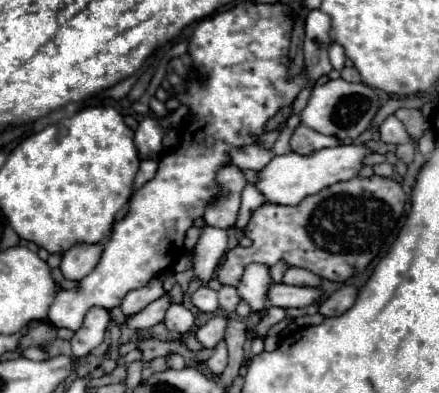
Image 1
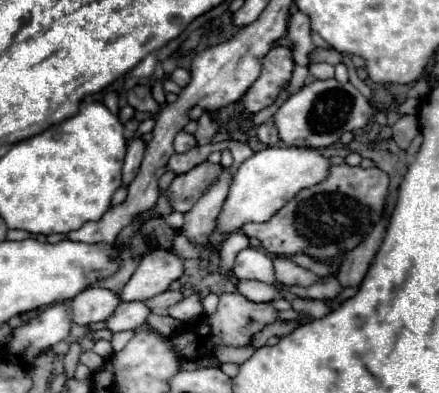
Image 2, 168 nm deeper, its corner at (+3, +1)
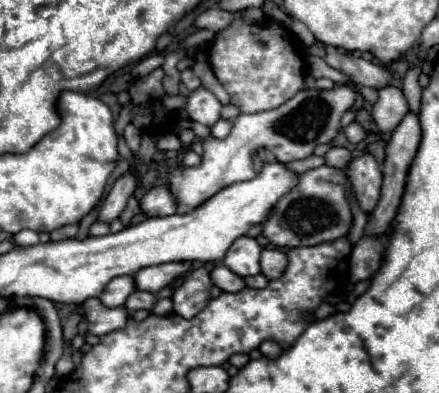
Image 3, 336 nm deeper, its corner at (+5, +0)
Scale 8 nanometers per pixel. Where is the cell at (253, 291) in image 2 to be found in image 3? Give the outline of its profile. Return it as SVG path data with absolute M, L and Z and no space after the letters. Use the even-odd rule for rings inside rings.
M216 266L210 272L210 278L224 292L240 292L246 286L244 280L240 276L236 276L232 270L228 270L226 266Z

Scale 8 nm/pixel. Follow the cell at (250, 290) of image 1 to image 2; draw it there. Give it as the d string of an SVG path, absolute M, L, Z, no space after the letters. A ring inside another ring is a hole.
M242 249L234 265L236 279L256 279L256 281L276 281L272 257L258 249Z

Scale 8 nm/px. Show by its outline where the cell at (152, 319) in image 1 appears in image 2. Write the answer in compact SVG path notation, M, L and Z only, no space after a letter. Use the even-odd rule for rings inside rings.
M132 301L132 303L120 303L116 307L116 311L112 313L112 317L106 321L110 331L136 331L140 329L148 317L150 317L152 309L148 309L148 305L144 301Z

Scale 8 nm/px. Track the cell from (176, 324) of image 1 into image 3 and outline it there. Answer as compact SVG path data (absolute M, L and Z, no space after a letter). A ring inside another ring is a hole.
M196 268L192 270L180 288L176 288L172 302L174 302L174 312L184 316L184 318L194 318L210 298L210 276L206 268Z

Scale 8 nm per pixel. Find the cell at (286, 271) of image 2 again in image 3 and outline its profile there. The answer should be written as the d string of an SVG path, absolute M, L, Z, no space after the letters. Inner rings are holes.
M264 248L262 250L260 268L262 268L262 274L268 280L280 278L282 272L286 270L286 264L288 264L288 258L286 258L286 254L282 250L272 250L272 248Z

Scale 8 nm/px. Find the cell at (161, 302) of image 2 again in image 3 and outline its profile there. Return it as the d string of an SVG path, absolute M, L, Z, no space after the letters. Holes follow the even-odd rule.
M134 290L134 294L130 294L130 298L126 300L124 308L126 308L128 312L140 310L140 308L144 308L144 310L152 310L154 302L156 302L156 296L154 296L154 294L150 294L150 292L142 292L142 290Z

